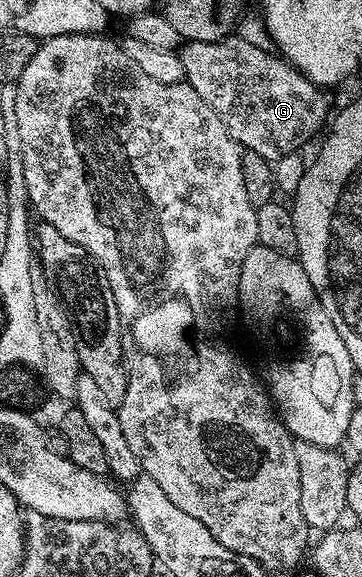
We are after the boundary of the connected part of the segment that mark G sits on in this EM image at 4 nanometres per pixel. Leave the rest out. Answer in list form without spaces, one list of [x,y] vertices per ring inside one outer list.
[[[236,36],[216,42],[187,42],[178,56],[185,81],[221,116],[236,142],[244,151],[256,153],[272,164],[282,155],[302,151],[302,146],[324,129],[332,113],[326,89],[316,86],[278,53],[256,48]]]

